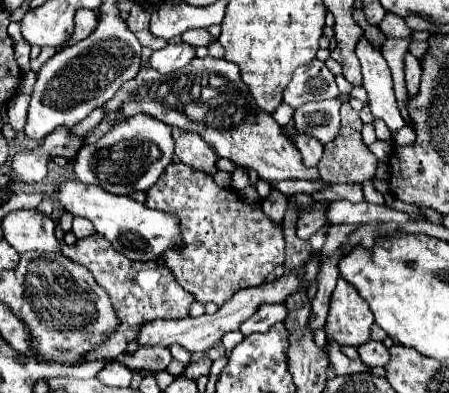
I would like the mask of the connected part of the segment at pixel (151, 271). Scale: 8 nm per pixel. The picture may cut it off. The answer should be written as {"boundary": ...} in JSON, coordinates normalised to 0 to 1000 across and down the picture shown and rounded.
{"boundary":[[[220,595],[167,611],[167,621],[149,621],[136,606],[131,621],[136,621],[136,641],[154,662],[194,677],[207,692],[212,718],[243,748],[252,789],[265,809],[261,840],[234,870],[225,870],[225,880],[216,880],[216,891],[198,891],[198,901],[189,901],[189,921],[256,916],[256,906],[278,896],[283,870],[305,860],[305,840],[314,840],[314,824],[323,824],[323,819],[341,819],[354,809],[412,809],[412,804],[421,804],[421,779],[434,768],[434,758],[430,758],[430,748],[416,748],[412,733],[399,728],[399,718],[385,707],[385,697],[376,692],[376,682],[367,672],[359,672],[359,667],[296,667],[287,656],[269,651]]]}

